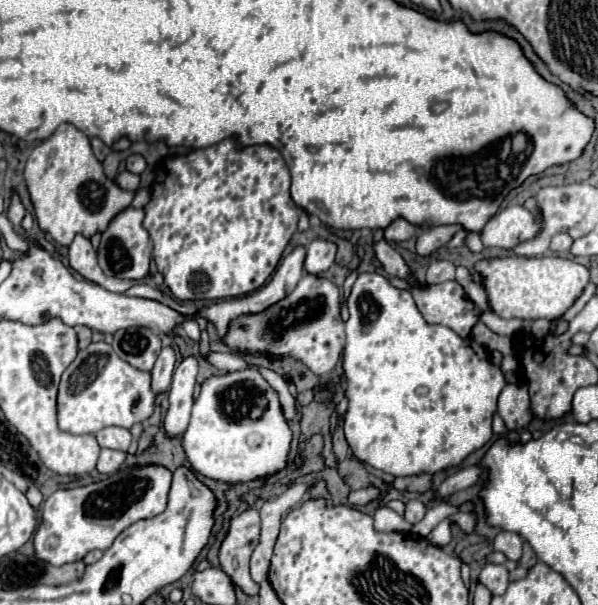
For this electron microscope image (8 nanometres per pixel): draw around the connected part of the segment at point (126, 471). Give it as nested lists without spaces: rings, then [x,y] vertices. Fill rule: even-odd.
[[[160,463],[124,467],[104,481],[84,487],[58,489],[42,505],[42,523],[34,533],[34,549],[50,565],[80,561],[88,551],[106,551],[114,539],[138,519],[150,519],[166,509],[172,473]]]

